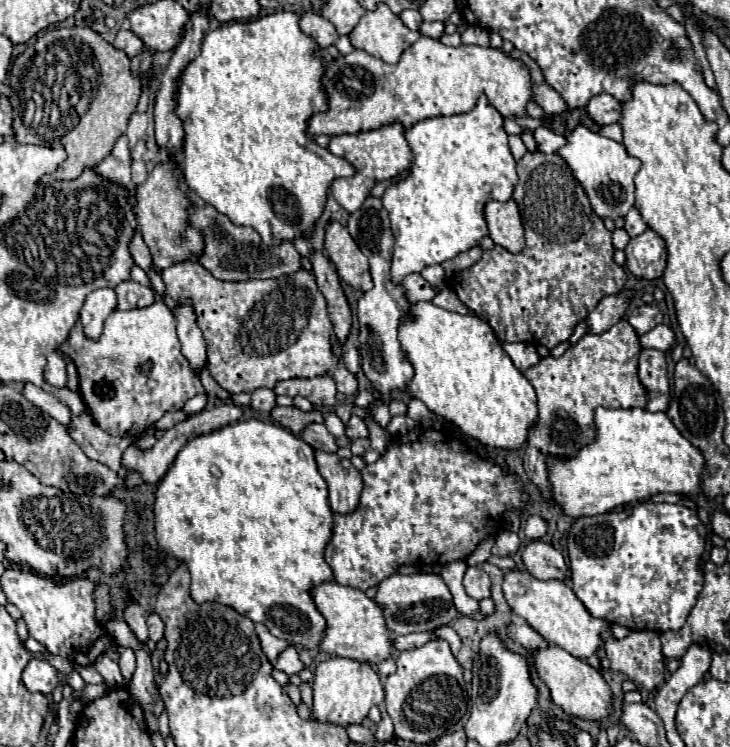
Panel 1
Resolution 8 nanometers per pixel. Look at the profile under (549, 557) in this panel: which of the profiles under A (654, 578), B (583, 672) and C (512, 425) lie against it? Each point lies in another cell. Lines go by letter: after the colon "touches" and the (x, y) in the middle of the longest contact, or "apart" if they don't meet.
A: touches (567, 564)
B: apart
C: apart

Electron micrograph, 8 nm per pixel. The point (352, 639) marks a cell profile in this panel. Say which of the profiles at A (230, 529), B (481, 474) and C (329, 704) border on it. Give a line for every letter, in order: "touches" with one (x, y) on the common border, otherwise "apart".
A: touches (318, 610)
B: touches (347, 585)
C: touches (351, 658)

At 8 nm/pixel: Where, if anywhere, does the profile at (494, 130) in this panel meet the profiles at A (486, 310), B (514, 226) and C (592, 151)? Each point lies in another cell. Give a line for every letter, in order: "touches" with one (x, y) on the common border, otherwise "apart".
A: touches (517, 179)
B: touches (483, 209)
C: apart

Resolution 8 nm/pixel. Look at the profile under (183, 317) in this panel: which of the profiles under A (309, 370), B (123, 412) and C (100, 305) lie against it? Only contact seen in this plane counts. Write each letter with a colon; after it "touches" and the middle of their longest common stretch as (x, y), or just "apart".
A: touches (197, 326)
B: touches (181, 346)
C: apart

